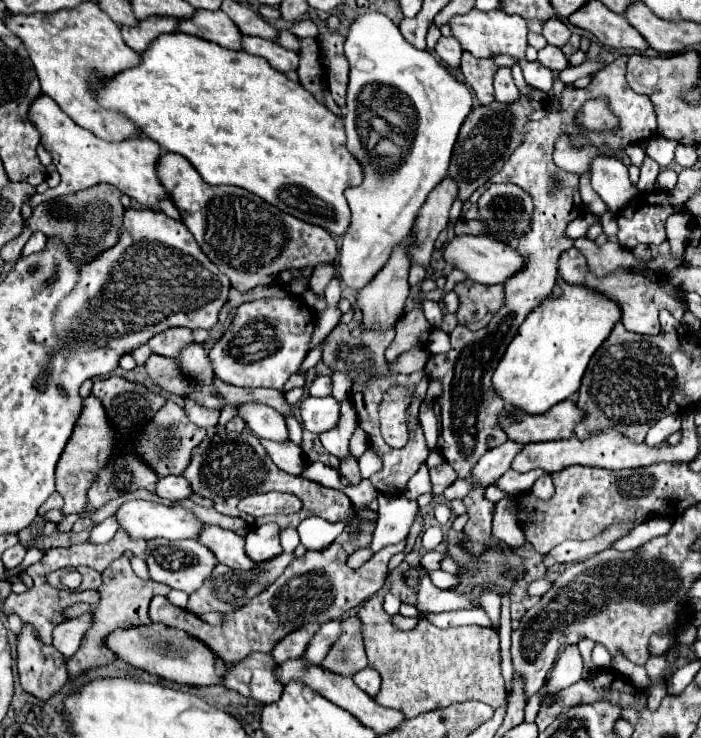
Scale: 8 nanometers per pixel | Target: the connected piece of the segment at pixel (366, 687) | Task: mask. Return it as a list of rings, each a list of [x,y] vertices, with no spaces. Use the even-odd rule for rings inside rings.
[[[365,668],[365,670],[357,672],[357,676],[353,676],[353,682],[355,682],[363,692],[367,692],[369,696],[377,696],[379,686],[381,686],[381,678],[379,678],[379,674],[377,674],[373,668]]]

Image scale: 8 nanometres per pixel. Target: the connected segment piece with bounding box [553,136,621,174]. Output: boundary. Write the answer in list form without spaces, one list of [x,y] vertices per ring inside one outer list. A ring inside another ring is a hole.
[[[561,136],[561,138],[557,140],[557,144],[555,144],[553,160],[555,160],[555,164],[557,164],[559,168],[563,168],[563,170],[567,170],[567,172],[583,174],[583,172],[589,170],[593,156],[597,158],[599,154],[621,158],[621,156],[617,156],[617,152],[601,152],[601,150],[597,150],[597,148],[593,148],[593,146],[585,146],[585,148],[581,148],[581,150],[575,150],[575,148],[571,146],[571,142],[569,142],[569,136]]]

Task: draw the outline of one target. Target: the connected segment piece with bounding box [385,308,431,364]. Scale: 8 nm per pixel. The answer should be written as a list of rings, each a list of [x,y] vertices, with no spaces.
[[[419,308],[409,310],[403,318],[397,320],[397,336],[385,350],[385,360],[393,364],[403,352],[427,344],[429,334],[431,334],[431,324],[423,316],[423,312]]]

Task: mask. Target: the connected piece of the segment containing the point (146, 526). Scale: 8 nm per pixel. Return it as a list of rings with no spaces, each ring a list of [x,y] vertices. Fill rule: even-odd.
[[[129,500],[125,502],[115,518],[119,520],[121,528],[129,532],[131,538],[143,538],[143,540],[151,540],[151,538],[165,538],[165,540],[197,540],[203,528],[203,522],[187,508],[183,506],[165,506],[165,504],[157,504],[157,502],[147,502],[147,500]]]

